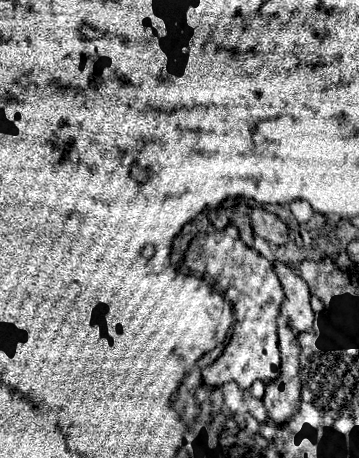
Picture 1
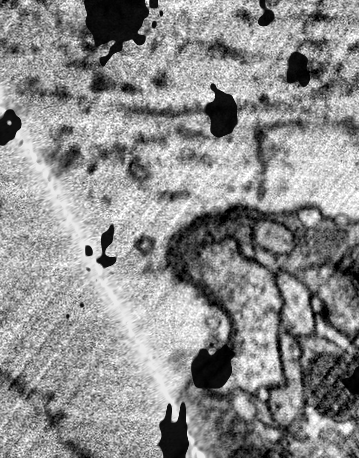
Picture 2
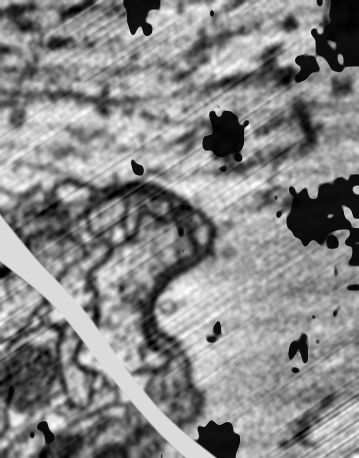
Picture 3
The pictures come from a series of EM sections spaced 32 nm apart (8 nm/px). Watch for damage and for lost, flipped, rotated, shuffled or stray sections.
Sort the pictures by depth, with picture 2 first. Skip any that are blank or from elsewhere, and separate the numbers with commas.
2, 1, 3

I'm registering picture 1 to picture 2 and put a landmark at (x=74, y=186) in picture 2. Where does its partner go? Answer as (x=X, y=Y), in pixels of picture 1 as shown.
(x=75, y=181)

